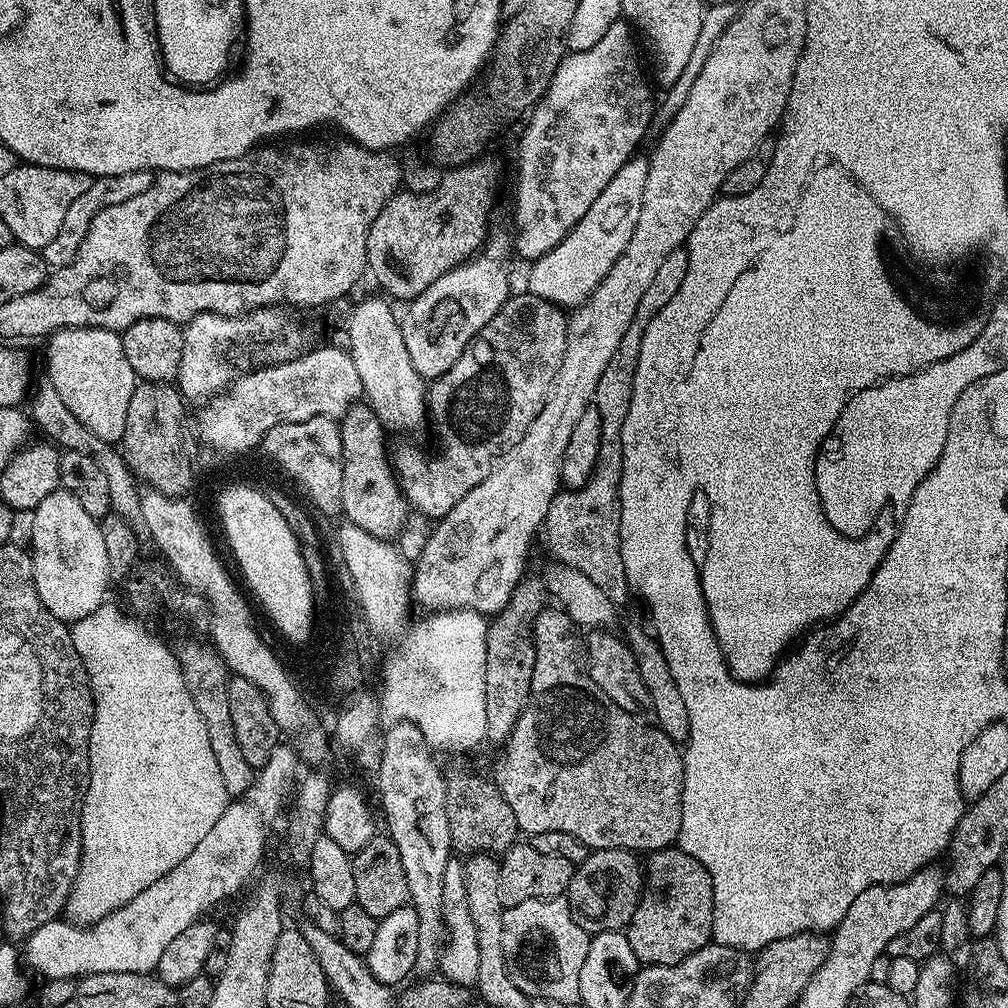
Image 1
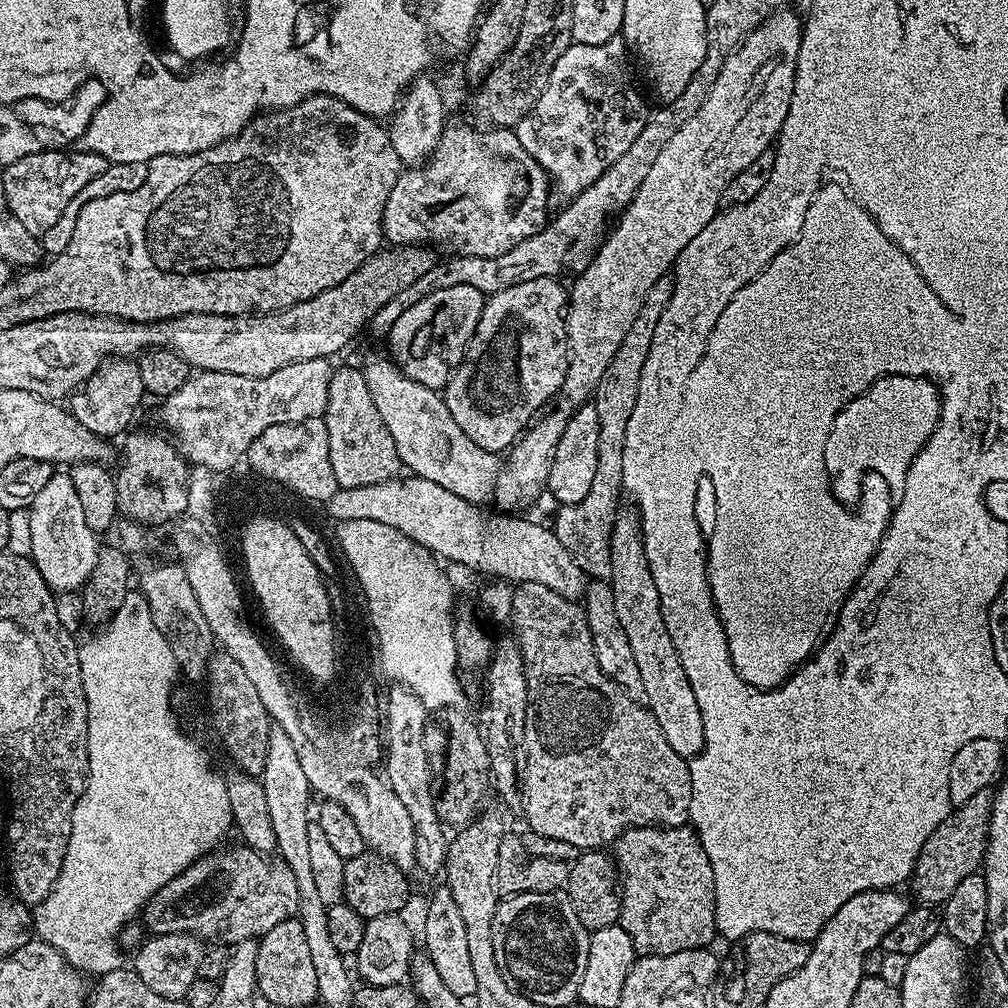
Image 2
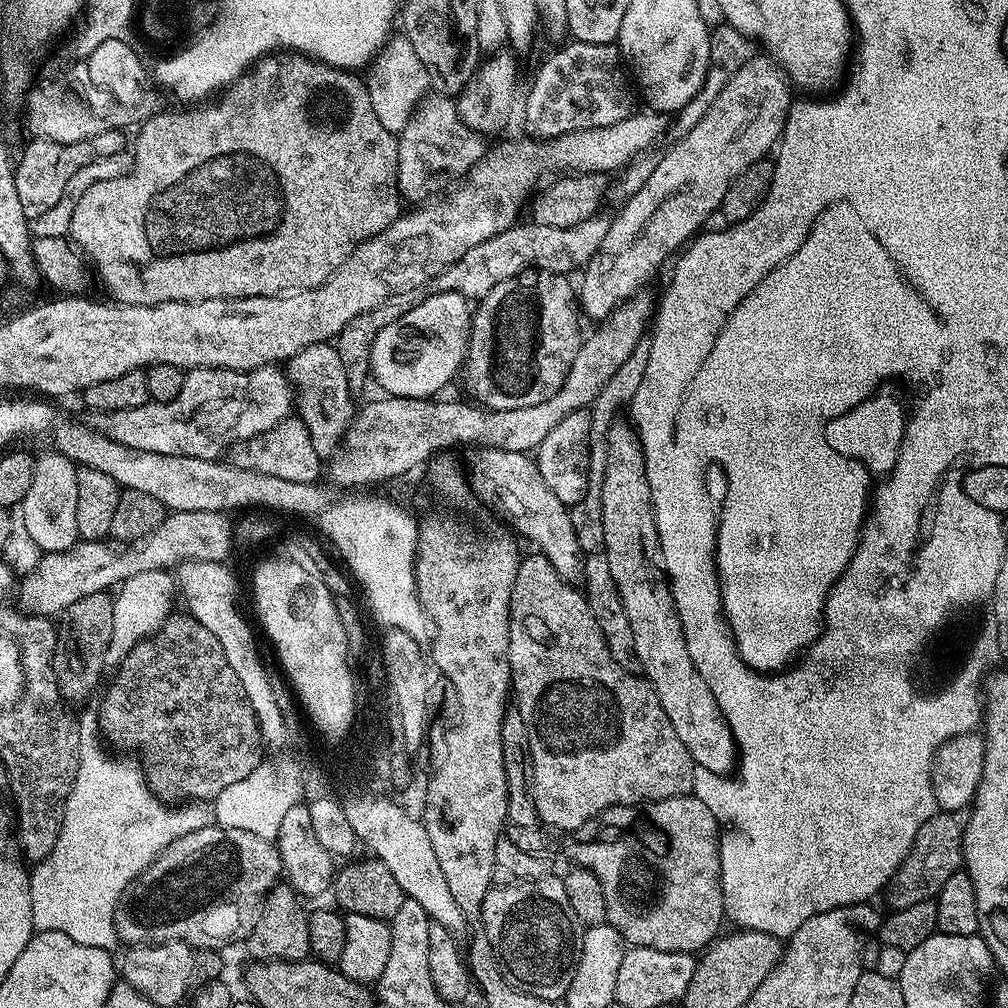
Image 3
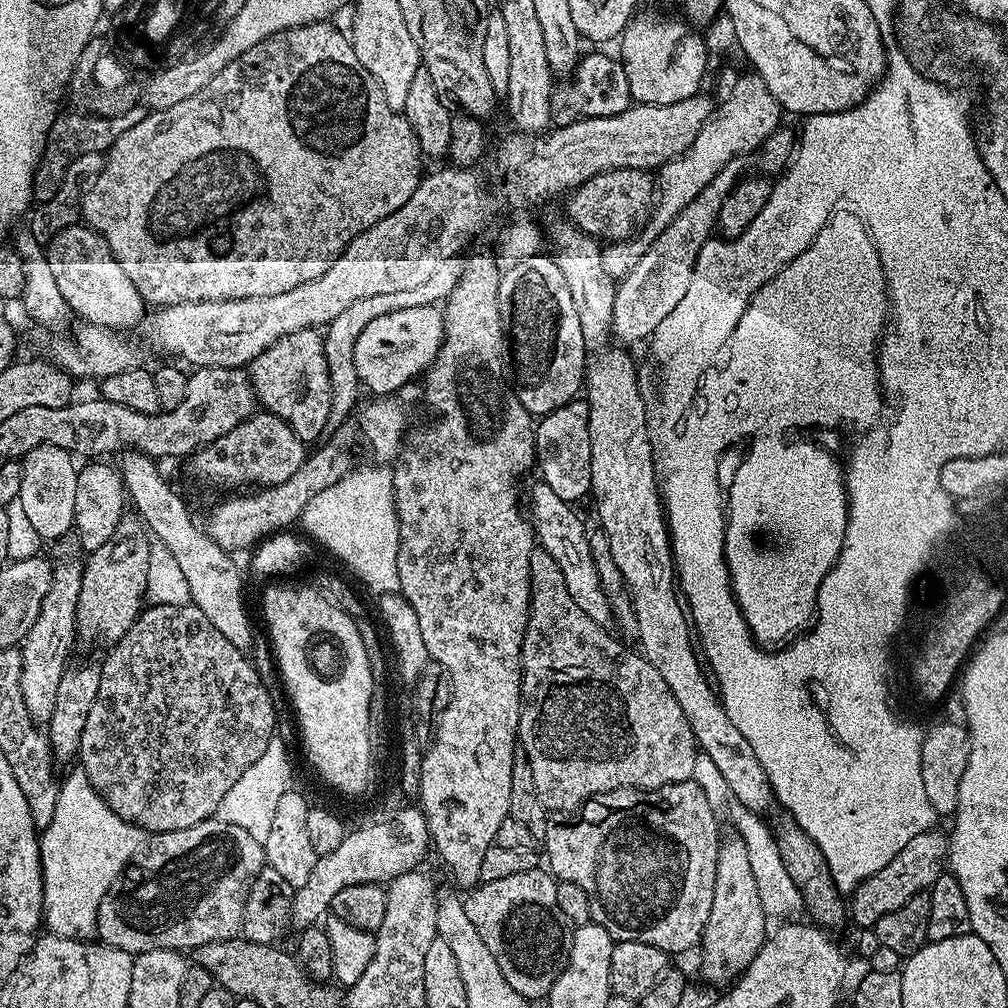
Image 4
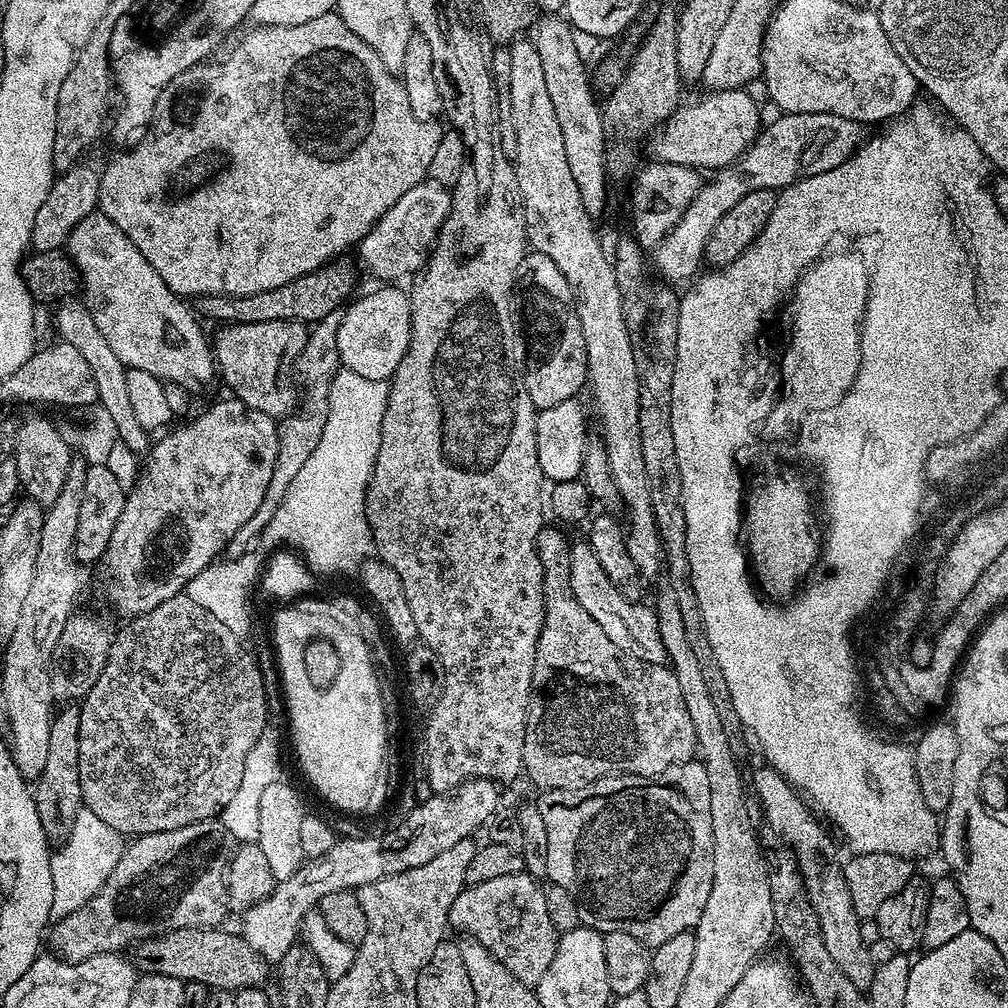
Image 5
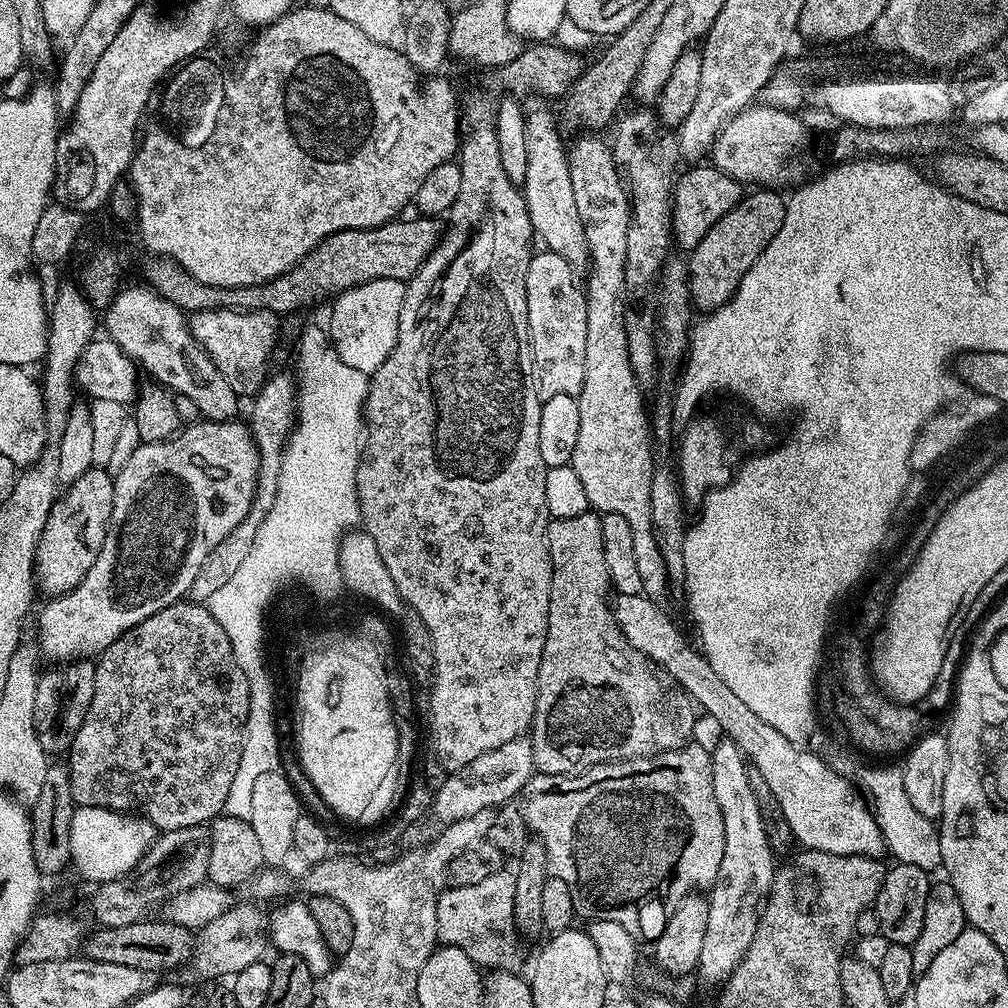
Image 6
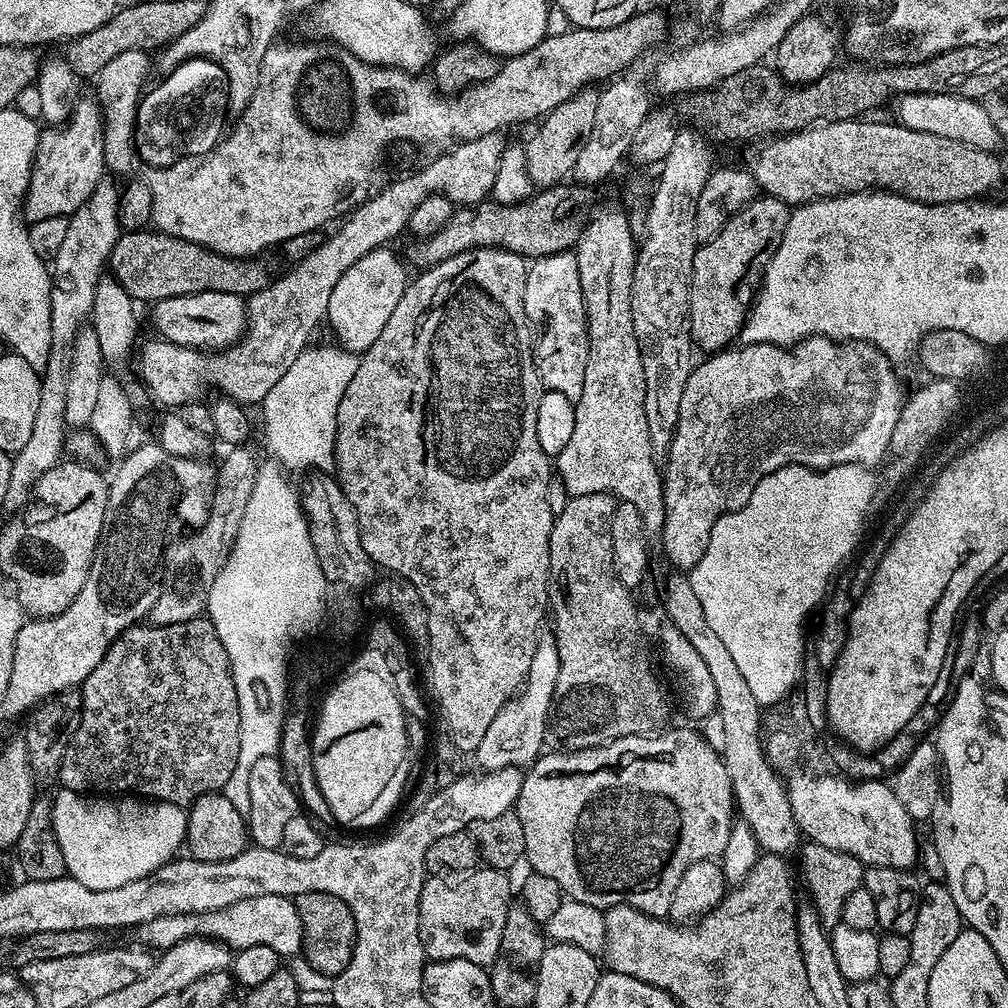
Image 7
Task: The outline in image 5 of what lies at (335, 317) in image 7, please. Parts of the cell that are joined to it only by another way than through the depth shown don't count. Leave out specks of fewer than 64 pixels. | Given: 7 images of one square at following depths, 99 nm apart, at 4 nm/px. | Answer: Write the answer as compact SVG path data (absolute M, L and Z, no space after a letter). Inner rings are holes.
M400 286L376 287L380 288L366 293L361 300L353 299L347 305L341 325L338 326L337 348L341 365L354 370L354 374L362 374L362 378L371 380L391 381L402 358L408 353L412 302L407 291L396 288Z

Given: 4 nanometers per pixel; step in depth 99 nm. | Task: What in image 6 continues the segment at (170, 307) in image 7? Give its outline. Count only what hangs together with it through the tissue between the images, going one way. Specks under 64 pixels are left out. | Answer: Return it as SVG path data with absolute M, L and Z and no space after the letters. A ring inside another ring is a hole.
M202 310L187 317L193 338L204 347L206 354L222 370L222 378L241 398L252 398L263 387L268 371L268 359L276 348L276 331L280 324L275 312L239 312L238 310Z

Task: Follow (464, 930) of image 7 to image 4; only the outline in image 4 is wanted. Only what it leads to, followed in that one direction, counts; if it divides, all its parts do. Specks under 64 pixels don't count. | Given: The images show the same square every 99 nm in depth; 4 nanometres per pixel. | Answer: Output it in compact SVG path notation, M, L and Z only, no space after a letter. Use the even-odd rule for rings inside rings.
M537 866L534 870L526 870L522 874L510 874L510 878L481 882L463 897L467 917L474 922L479 937L486 942L487 948L497 958L506 981L510 982L518 994L531 1002L543 1001L547 997L554 982L568 964L568 955L572 949L570 925L562 914L562 906L558 906L557 883L551 871Z

